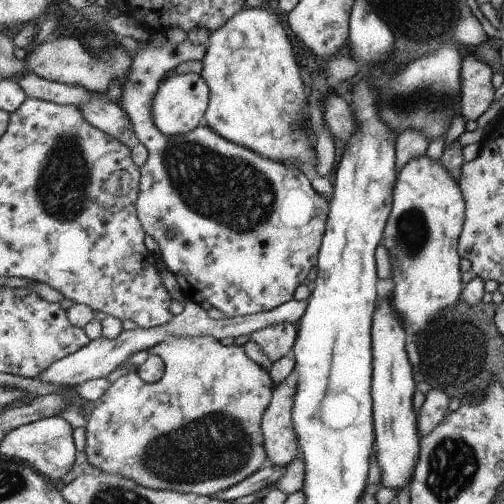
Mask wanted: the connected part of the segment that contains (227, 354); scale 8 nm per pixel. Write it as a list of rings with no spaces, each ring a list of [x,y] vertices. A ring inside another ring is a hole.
[[[168,336],[160,344],[147,350],[149,355],[158,355],[164,362],[162,378],[156,383],[146,384],[137,371],[127,373],[112,383],[112,386],[102,394],[100,400],[94,403],[94,410],[86,424],[86,456],[88,462],[104,473],[112,473],[127,479],[132,479],[138,484],[151,489],[171,490],[181,493],[194,493],[207,497],[217,496],[235,484],[242,483],[244,479],[258,472],[260,468],[268,464],[267,450],[265,449],[265,437],[263,436],[262,414],[270,406],[272,398],[272,382],[270,376],[266,378],[266,372],[252,362],[242,345],[222,346],[213,336]]]

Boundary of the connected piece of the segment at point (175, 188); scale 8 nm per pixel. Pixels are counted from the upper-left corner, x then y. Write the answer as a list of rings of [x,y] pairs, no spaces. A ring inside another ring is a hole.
[[[146,38],[146,40],[138,40],[138,46],[136,46],[136,56],[134,56],[134,72],[132,76],[128,74],[128,80],[124,82],[122,94],[116,102],[112,104],[121,106],[130,116],[132,126],[137,137],[137,142],[142,143],[148,151],[148,158],[146,164],[141,166],[143,170],[143,176],[141,178],[141,192],[138,200],[138,216],[139,220],[143,223],[143,227],[147,229],[148,236],[158,251],[160,260],[168,267],[170,272],[174,273],[174,278],[180,286],[180,290],[183,292],[184,300],[192,301],[195,303],[208,302],[212,304],[216,310],[220,310],[224,314],[225,318],[244,317],[250,315],[263,314],[264,312],[272,311],[278,308],[281,304],[287,303],[294,299],[294,293],[298,284],[304,282],[304,278],[308,276],[310,268],[316,264],[316,256],[319,256],[318,250],[322,250],[320,242],[323,242],[324,234],[324,218],[328,216],[328,198],[318,194],[310,184],[308,179],[297,168],[290,168],[273,160],[268,160],[252,152],[252,149],[244,148],[239,144],[234,144],[232,141],[226,140],[220,136],[214,129],[208,128],[206,124],[200,124],[194,131],[190,131],[184,135],[167,136],[164,132],[160,132],[160,128],[155,122],[155,98],[159,94],[160,83],[181,62],[188,60],[203,59],[205,55],[204,45],[192,44],[188,40],[180,42],[180,44],[172,44],[168,38],[160,38],[160,44],[150,44],[152,40]],[[168,228],[174,229],[175,235],[172,238],[167,237]]]

